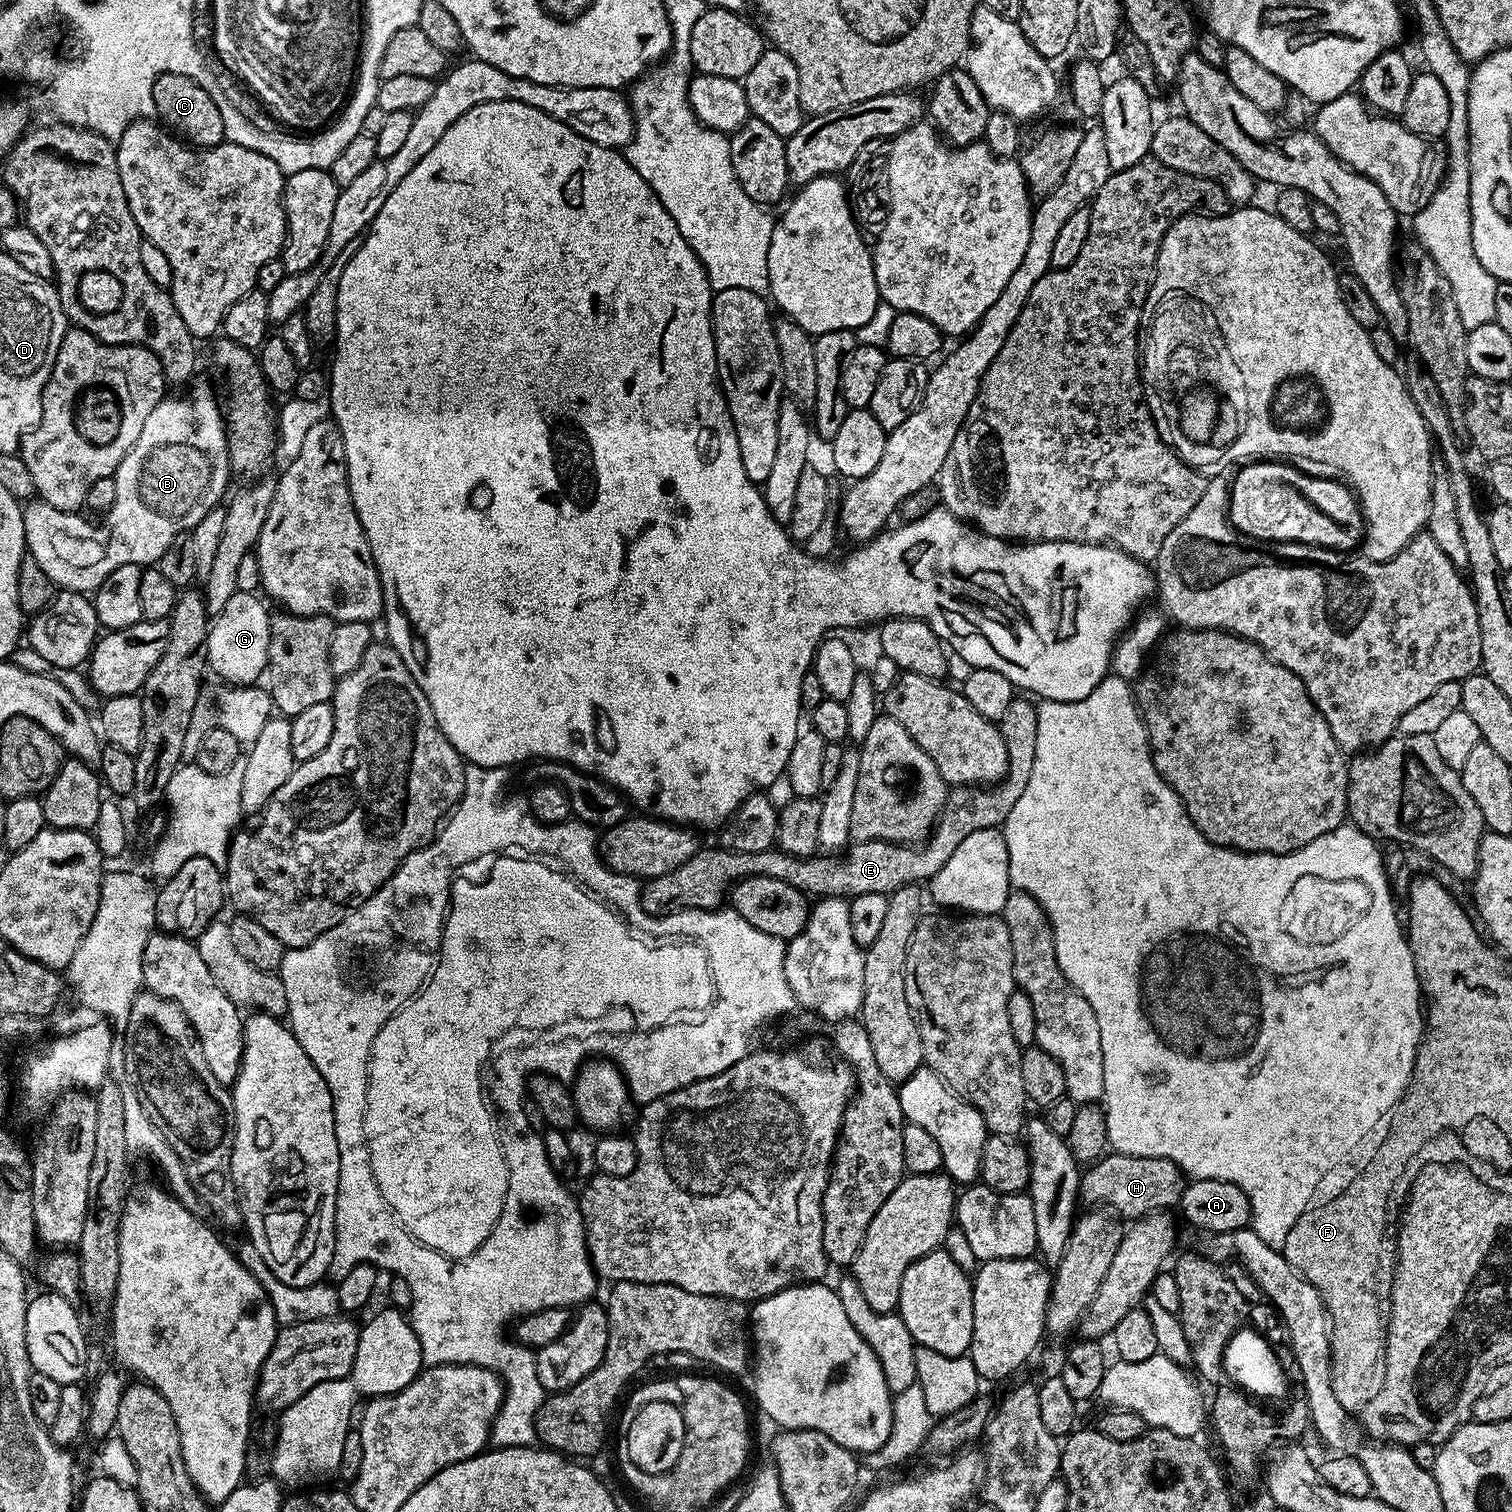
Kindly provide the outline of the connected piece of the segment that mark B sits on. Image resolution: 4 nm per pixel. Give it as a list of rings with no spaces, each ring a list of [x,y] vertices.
[[[195,384],[191,385],[193,388],[188,400],[169,395],[160,400],[154,410],[150,410],[142,426],[142,434],[138,434],[138,442],[130,446],[116,471],[116,501],[106,512],[108,528],[95,528],[80,514],[63,512],[39,498],[33,498],[23,505],[27,555],[32,556],[42,570],[46,570],[57,589],[92,594],[102,586],[102,582],[106,582],[110,574],[114,574],[114,570],[118,570],[118,566],[155,565],[162,554],[166,554],[166,546],[170,546],[176,536],[191,533],[198,522],[206,518],[208,511],[217,507],[224,495],[229,495],[228,480],[231,481],[233,475],[232,467],[228,464],[228,433],[222,404],[217,393],[215,396],[206,385]]]

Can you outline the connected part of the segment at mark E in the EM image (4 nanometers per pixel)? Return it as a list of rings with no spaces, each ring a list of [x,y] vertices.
[[[1014,698],[998,722],[1002,742],[1006,742],[1006,774],[991,786],[958,784],[949,787],[944,808],[923,842],[913,846],[896,844],[892,840],[861,840],[853,843],[843,855],[817,854],[805,857],[791,856],[779,850],[742,854],[719,846],[704,846],[694,858],[690,858],[690,862],[678,866],[678,870],[670,870],[670,874],[662,874],[643,885],[642,903],[645,912],[659,918],[687,908],[712,910],[708,908],[718,907],[723,900],[725,903],[737,880],[745,880],[748,876],[765,876],[771,880],[790,882],[790,886],[799,892],[816,898],[867,898],[870,894],[889,897],[900,888],[919,885],[919,880],[931,881],[932,876],[938,874],[942,866],[946,866],[954,850],[958,850],[959,844],[968,835],[975,834],[977,830],[999,829],[1006,822],[1010,810],[1014,810],[1014,802],[1022,798],[1030,783],[1030,773],[1034,771],[1034,753],[1038,747],[1036,704],[1028,700]]]

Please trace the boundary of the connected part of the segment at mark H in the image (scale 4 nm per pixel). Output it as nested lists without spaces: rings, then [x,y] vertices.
[[[1113,1151],[1101,1156],[1081,1175],[1080,1200],[1088,1206],[1103,1206],[1117,1217],[1135,1222],[1151,1212],[1175,1209],[1184,1193],[1185,1183],[1184,1171],[1170,1162],[1170,1158],[1142,1158]]]

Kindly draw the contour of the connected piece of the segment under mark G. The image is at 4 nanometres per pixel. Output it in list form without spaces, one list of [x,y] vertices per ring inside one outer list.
[[[237,592],[226,602],[224,611],[213,619],[208,631],[207,656],[209,669],[232,686],[250,686],[263,677],[268,664],[269,609],[253,592]]]

